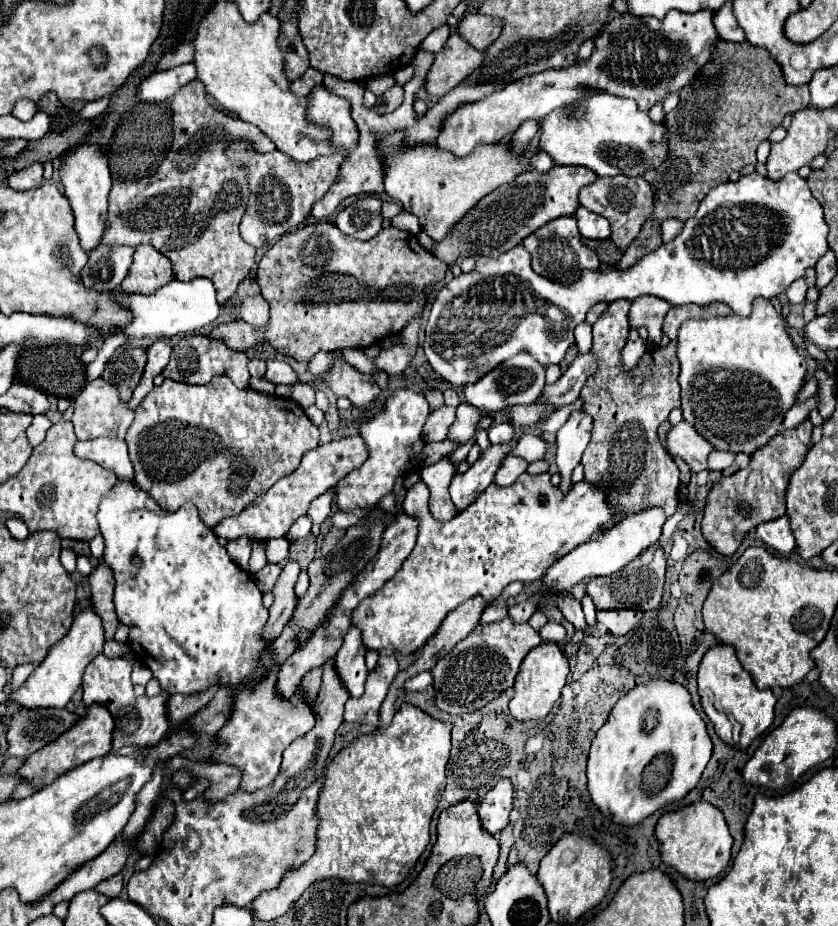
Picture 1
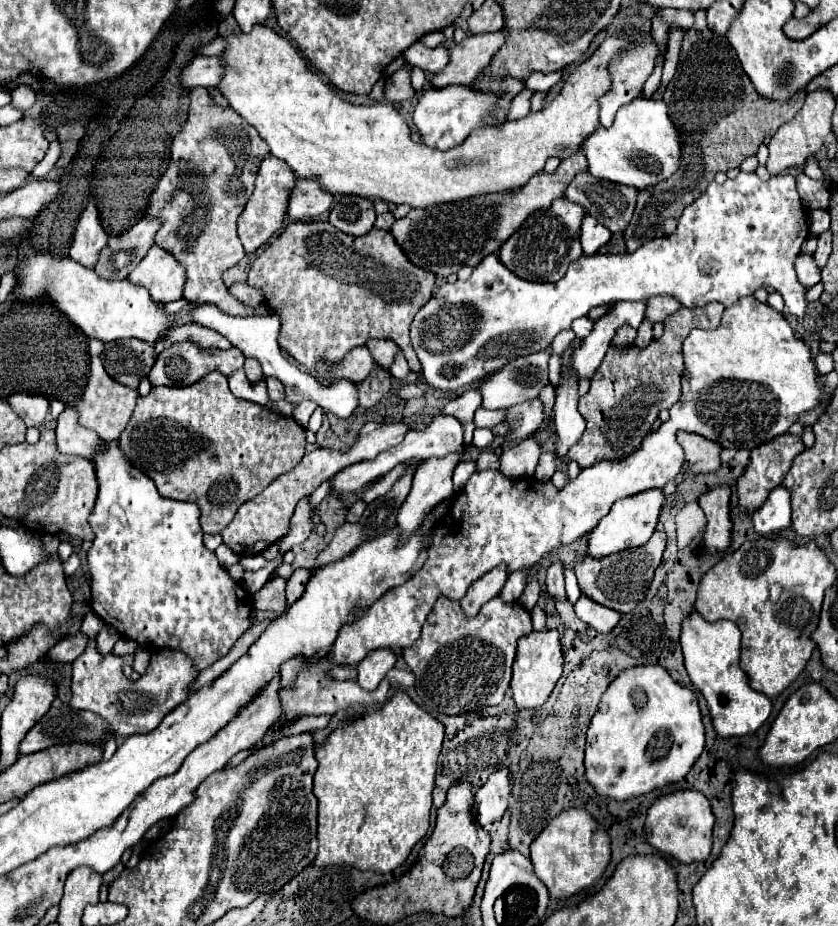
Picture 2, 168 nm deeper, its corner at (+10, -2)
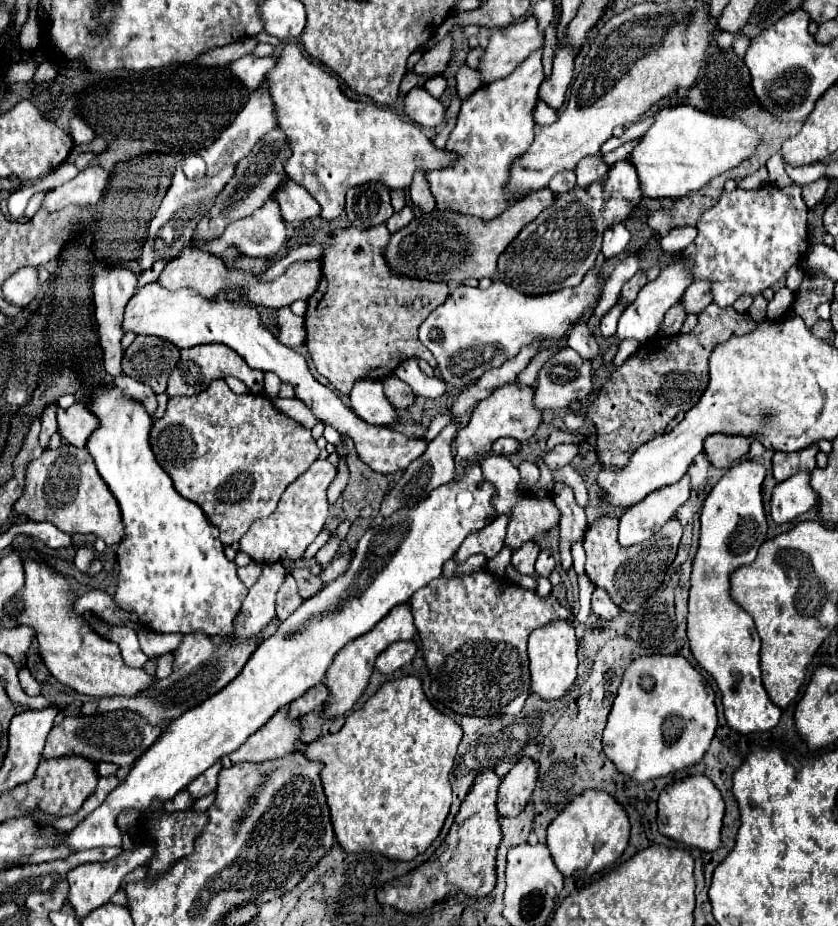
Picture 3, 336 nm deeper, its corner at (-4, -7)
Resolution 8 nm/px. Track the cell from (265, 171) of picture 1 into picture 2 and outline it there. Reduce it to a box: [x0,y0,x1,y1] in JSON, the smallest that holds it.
[237,154,297,252]

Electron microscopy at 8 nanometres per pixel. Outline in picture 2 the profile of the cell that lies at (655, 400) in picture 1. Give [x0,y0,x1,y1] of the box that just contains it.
[567,302,725,468]

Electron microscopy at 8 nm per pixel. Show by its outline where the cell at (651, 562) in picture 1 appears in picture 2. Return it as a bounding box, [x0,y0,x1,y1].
[575,530,665,614]

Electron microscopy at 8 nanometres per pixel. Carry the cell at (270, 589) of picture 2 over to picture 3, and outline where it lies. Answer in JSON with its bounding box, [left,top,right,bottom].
[290,567,321,599]

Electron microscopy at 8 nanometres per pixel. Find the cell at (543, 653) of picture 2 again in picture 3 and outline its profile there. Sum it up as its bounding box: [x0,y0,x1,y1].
[529,621,577,699]

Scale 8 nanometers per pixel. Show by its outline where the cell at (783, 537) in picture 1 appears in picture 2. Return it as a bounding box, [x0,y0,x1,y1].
[753,486,791,536]

